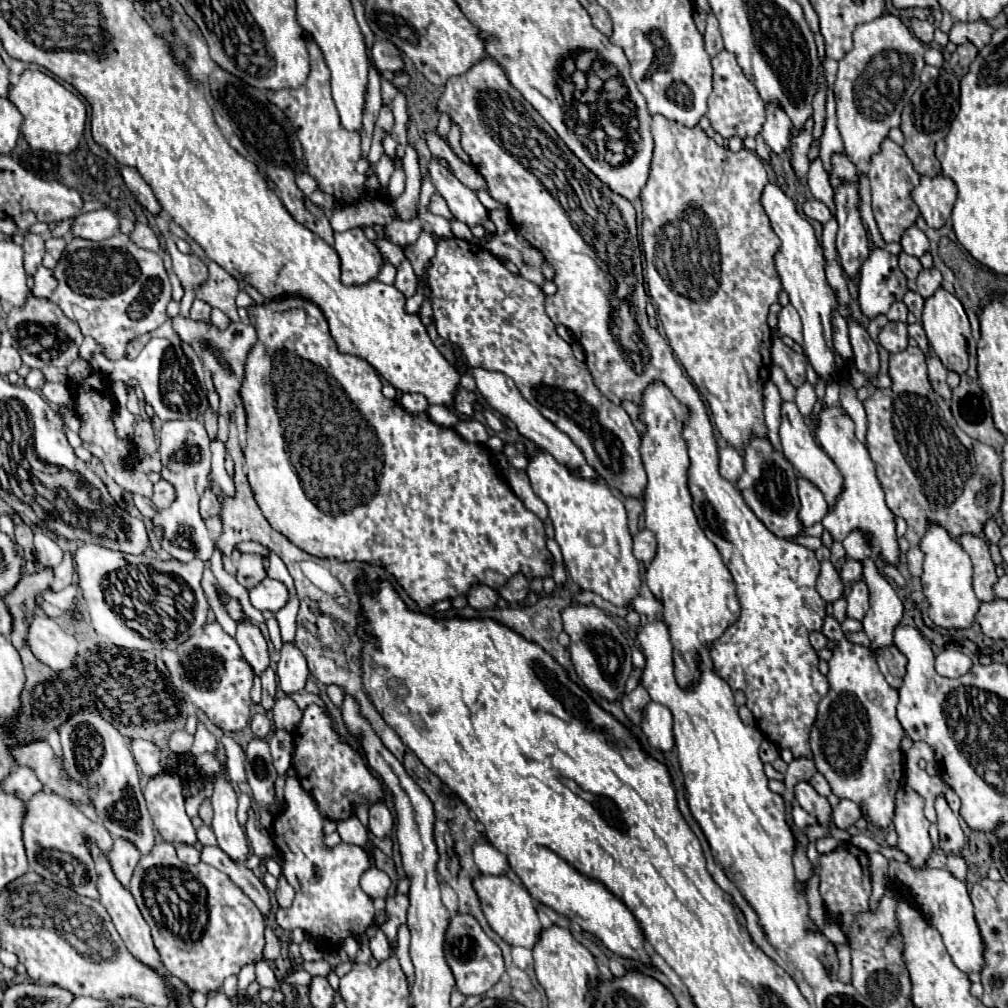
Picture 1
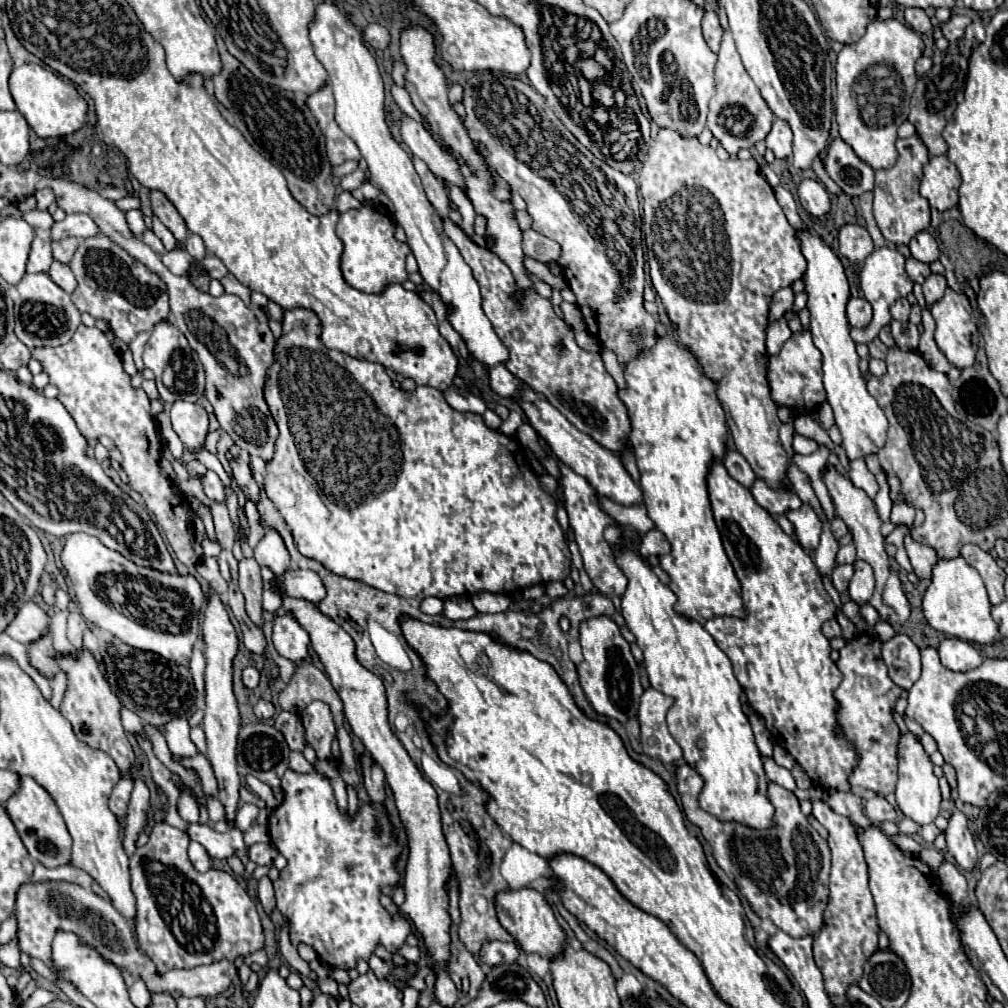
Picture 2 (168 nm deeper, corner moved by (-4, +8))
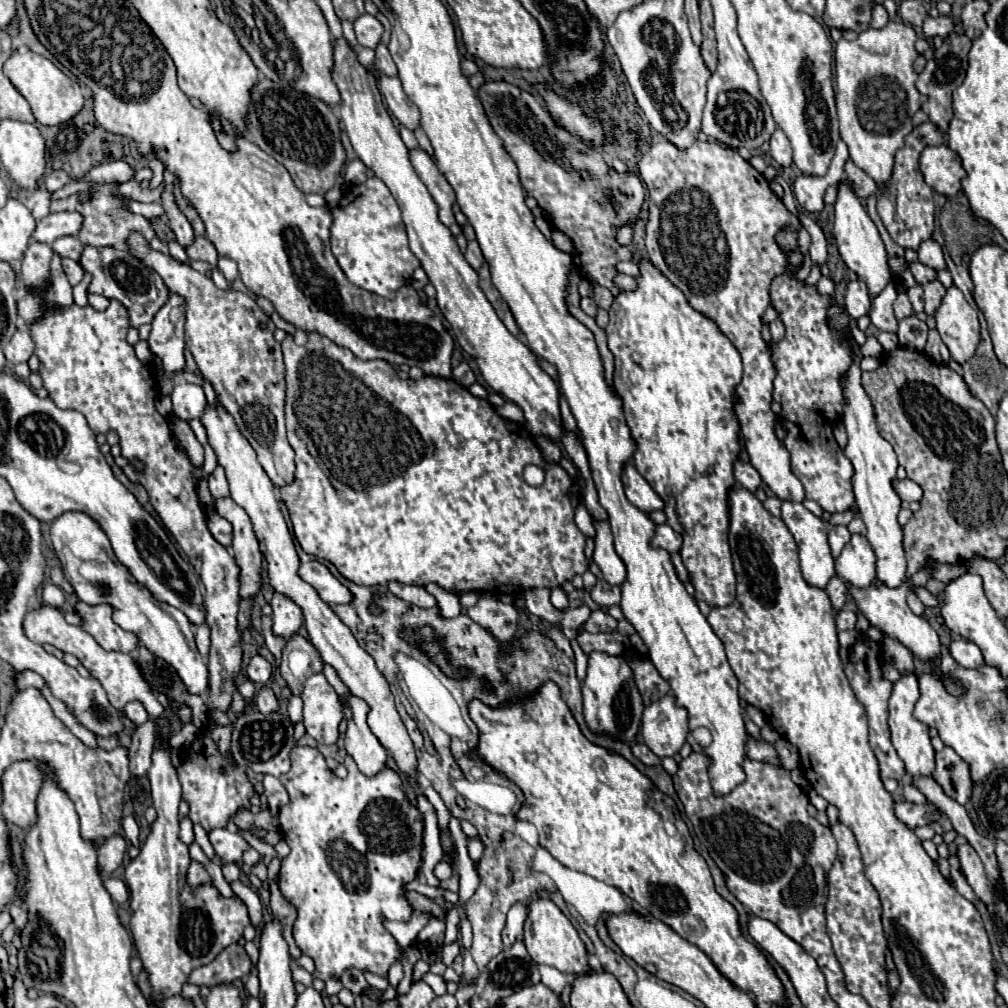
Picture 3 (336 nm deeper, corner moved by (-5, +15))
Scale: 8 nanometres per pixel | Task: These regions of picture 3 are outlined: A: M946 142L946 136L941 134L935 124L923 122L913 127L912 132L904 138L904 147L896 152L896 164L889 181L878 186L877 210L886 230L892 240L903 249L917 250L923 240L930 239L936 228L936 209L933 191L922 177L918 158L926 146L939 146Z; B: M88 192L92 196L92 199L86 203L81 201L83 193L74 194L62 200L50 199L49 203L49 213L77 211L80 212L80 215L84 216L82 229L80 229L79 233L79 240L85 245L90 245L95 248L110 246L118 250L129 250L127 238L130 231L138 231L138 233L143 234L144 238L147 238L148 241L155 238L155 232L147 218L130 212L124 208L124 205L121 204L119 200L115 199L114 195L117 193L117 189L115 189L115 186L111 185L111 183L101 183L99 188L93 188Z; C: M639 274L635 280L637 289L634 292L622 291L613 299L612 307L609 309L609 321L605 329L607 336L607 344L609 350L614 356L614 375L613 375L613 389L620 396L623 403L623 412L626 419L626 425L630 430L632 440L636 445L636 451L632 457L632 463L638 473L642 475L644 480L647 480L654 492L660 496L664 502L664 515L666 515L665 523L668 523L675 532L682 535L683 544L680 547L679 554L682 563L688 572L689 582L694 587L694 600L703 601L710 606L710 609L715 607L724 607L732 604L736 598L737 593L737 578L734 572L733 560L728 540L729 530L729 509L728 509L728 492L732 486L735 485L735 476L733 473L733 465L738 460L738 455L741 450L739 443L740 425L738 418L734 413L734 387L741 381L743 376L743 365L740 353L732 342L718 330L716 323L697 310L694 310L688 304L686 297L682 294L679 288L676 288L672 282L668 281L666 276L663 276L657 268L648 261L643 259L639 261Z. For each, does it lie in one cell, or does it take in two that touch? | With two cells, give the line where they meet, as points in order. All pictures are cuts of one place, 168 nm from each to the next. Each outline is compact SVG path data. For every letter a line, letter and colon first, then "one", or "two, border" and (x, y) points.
A: one
B: one
C: one

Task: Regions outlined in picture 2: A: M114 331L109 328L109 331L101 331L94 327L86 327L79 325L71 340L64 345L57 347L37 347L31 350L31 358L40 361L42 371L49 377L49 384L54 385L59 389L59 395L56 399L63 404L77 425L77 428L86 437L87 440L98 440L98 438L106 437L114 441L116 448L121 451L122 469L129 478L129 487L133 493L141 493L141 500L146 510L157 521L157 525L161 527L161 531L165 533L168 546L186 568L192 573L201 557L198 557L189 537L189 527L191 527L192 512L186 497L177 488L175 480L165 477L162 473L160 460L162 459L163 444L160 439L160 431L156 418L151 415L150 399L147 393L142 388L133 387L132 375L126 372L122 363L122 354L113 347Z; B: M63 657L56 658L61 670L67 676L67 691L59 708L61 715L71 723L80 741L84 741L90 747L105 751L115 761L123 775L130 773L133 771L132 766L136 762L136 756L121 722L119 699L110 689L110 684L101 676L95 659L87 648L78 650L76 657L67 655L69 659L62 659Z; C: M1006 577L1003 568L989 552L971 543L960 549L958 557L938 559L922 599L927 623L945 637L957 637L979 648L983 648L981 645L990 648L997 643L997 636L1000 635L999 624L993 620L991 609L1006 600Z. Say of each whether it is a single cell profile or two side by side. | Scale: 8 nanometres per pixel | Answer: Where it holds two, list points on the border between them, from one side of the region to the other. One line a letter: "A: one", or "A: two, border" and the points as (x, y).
A: one
B: one
C: two, border (959, 556), (978, 572), (991, 606)

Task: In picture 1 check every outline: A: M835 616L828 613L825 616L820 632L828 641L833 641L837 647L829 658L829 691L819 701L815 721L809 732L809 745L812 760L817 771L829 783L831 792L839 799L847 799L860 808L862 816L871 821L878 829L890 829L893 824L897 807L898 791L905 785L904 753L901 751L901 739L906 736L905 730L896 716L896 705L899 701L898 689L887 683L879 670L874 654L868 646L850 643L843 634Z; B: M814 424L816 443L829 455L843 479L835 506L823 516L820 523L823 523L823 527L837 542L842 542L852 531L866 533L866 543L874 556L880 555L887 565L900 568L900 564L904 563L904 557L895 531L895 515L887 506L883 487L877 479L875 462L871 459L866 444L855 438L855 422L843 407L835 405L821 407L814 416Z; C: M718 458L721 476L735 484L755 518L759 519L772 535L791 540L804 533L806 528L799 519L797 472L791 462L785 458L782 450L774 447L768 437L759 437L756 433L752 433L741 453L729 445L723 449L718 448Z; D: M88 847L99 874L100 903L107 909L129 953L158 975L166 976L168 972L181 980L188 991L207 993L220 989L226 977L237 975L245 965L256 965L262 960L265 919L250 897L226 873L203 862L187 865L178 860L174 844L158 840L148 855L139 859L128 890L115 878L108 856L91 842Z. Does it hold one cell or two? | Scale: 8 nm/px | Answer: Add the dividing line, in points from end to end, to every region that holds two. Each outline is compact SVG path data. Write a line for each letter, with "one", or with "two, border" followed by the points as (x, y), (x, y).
A: one
B: one
C: two, border (741, 453), (742, 471), (735, 483)
D: two, border (130, 890), (138, 910), (150, 929), (154, 946), (166, 971)

